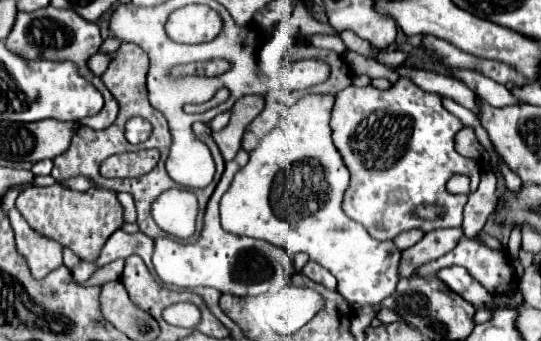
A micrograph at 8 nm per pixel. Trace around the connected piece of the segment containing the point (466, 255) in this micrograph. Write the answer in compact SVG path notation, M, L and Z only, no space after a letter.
M462 238L454 252L428 262L416 270L420 276L436 276L442 268L464 266L484 288L492 294L506 294L516 290L516 280L506 264L506 254L502 250L492 250L472 238Z

